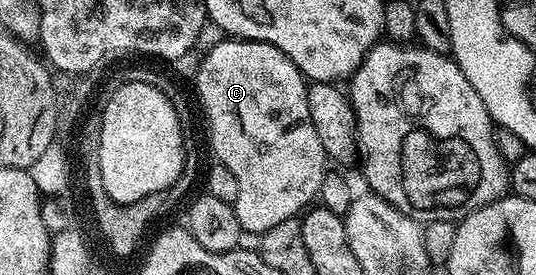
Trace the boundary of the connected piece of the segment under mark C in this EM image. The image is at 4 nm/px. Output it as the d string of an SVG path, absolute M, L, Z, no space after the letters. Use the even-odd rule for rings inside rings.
M223 41L227 42L217 43L204 56L195 74L195 86L199 89L197 102L202 113L207 113L207 130L211 133L214 157L237 176L239 191L233 204L237 220L244 232L258 236L281 224L281 220L302 215L316 201L329 159L309 116L308 79L303 77L297 64L268 42Z

